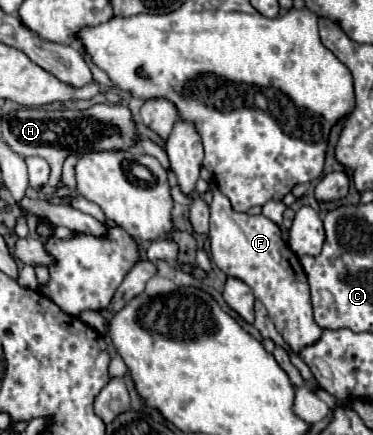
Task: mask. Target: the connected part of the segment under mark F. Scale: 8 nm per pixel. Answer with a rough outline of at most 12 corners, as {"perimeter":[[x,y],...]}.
{"perimeter":[[210,203],[210,257],[242,279],[294,353],[318,341],[308,279],[282,229]]}

